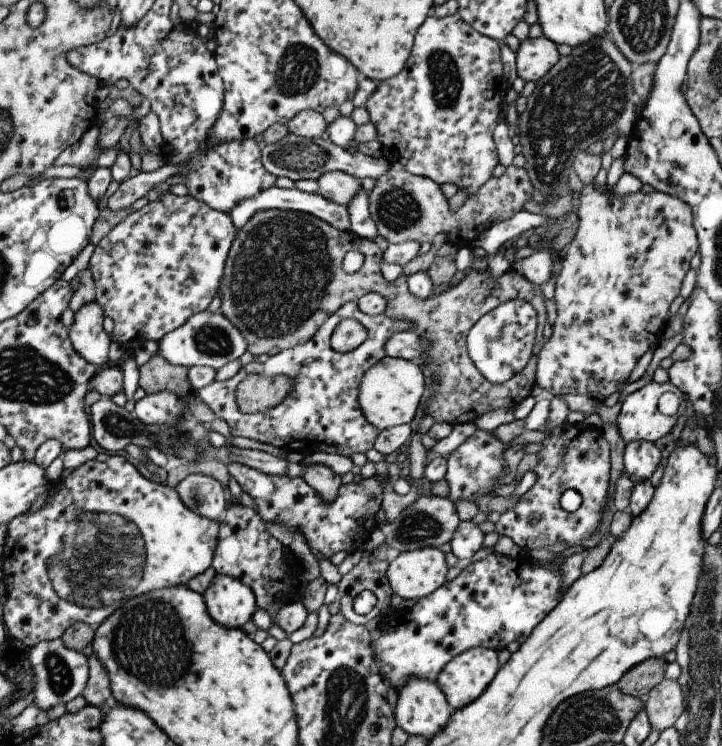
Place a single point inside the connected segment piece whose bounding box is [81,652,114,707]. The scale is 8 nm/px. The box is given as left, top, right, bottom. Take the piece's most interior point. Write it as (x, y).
(97, 693)

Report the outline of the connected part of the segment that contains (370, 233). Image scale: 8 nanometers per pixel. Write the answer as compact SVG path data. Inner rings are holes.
M360 189L347 204L351 232L357 237L374 240L377 236L377 228L369 211L369 198L367 192Z

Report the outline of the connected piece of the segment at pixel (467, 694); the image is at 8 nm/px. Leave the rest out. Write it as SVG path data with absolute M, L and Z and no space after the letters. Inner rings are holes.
M470 647L444 665L437 685L453 711L475 701L499 671L497 650Z

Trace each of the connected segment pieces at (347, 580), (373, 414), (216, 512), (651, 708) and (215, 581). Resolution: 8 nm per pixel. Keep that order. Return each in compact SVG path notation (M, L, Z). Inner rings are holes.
M384 543L381 548L367 553L367 556L364 556L359 564L345 574L337 584L339 587L339 612L344 615L346 620L357 625L370 622L382 611L386 604L386 596L393 594L386 576L389 567L388 548L389 546ZM362 590L374 592L377 602L368 614L357 615L353 610L352 602Z
M384 357L374 363L359 384L358 402L366 420L380 432L398 424L415 424L427 396L429 379L420 363L398 357Z
M194 473L188 475L175 488L180 500L196 514L220 521L227 507L223 484L208 475Z
M664 678L646 695L645 711L654 730L675 726L687 705L684 693L677 680Z
M216 574L202 596L210 616L224 628L245 630L244 624L252 620L252 615L257 608L254 591L237 576Z

